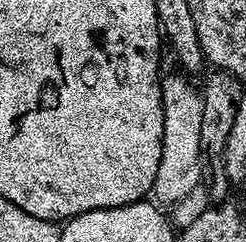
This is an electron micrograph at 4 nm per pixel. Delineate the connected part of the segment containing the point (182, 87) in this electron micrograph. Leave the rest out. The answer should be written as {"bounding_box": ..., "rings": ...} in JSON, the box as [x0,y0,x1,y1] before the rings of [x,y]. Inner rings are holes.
{"bounding_box":[152,74,204,205],"rings":[[[177,74],[161,76],[164,137],[162,138],[160,165],[156,168],[156,181],[152,195],[159,204],[166,203],[166,205],[173,205],[187,197],[193,188],[203,182],[204,174],[204,160],[200,149],[202,92],[186,80],[189,78],[185,74]]]}

